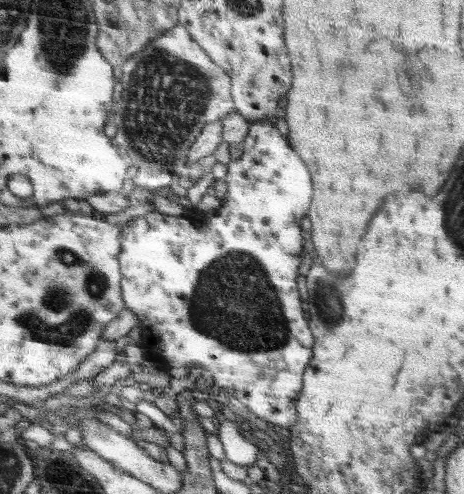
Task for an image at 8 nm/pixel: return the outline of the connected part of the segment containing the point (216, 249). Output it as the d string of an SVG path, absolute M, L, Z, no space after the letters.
M267 118L261 121L251 122L251 130L242 140L244 144L243 154L239 159L231 160L227 165L228 172L225 178L227 182L227 195L225 203L217 212L215 218L209 218L207 224L191 224L187 216L168 216L155 210L146 216L132 218L124 226L124 244L121 251L120 273L122 276L121 287L123 291L124 308L133 311L139 319L141 328L141 348L147 356L157 355L166 367L179 368L180 366L199 366L203 370L211 372L211 380L222 391L233 390L237 400L240 400L249 408L252 418L263 425L269 423L291 428L298 422L299 413L296 403L303 394L303 382L305 368L312 360L315 350L315 337L307 328L307 320L303 318L301 310L301 296L297 292L297 272L301 264L301 246L303 246L303 232L301 232L301 218L309 210L313 184L307 166L301 162L297 152L292 148L289 140L281 135Z

